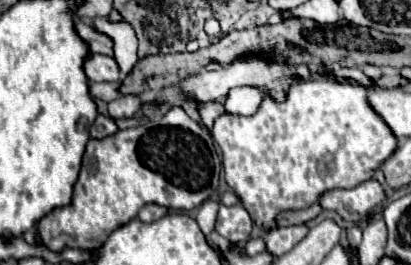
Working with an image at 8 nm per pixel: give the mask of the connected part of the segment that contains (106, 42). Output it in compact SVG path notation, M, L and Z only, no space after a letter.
M76 19L74 21L74 29L78 33L78 37L88 45L88 49L92 53L102 53L102 55L112 55L112 41L98 33L96 29L92 29L88 19Z

